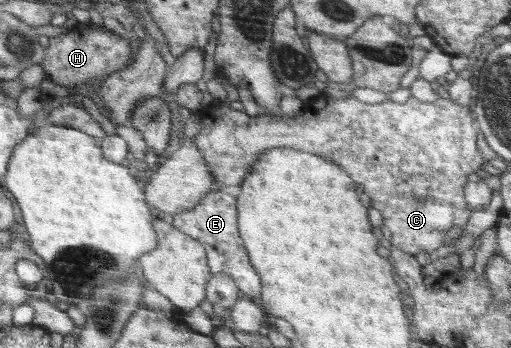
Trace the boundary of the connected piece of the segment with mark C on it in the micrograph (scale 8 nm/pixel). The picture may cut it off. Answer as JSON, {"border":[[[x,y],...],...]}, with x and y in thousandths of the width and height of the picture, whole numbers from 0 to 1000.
{"border":[[[628,270],[599,293],[589,325],[575,336],[556,325],[489,333],[452,310],[442,287],[419,282],[409,299],[397,302],[387,328],[393,374],[378,405],[401,448],[421,520],[432,532],[468,534],[489,500],[489,474],[495,480],[523,431],[573,425],[634,445],[663,468],[663,480],[679,491],[695,526],[714,537],[714,560],[730,566],[726,595],[734,595],[750,624],[753,670],[765,670],[757,678],[767,704],[810,736],[826,721],[840,730],[859,721],[859,710],[871,710],[871,681],[881,661],[912,647],[928,612],[916,595],[912,526],[922,520],[922,503],[930,503],[932,491],[945,491],[955,466],[953,440],[945,445],[945,422],[937,422],[933,408],[939,365],[930,319],[890,296],[869,270],[849,293],[828,293],[798,276],[793,293],[773,296],[757,284],[742,299],[710,296],[691,273],[658,284]]]}

